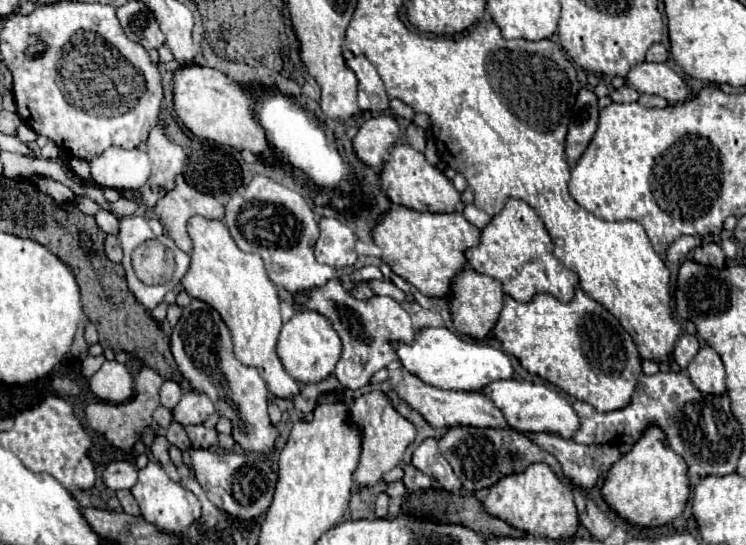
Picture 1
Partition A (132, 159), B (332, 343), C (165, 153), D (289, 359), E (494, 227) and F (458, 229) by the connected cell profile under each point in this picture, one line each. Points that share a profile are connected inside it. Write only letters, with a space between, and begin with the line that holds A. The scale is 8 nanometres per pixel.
A
B D
C
E
F

